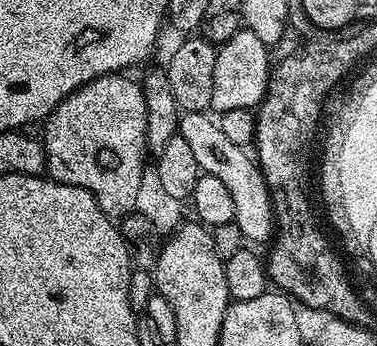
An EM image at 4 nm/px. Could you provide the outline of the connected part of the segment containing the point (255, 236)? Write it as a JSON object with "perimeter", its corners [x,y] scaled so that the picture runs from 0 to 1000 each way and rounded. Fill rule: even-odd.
{"perimeter":[[[485,327],[475,341],[472,393],[501,413],[531,491],[576,506],[576,517],[597,529],[607,564],[618,564],[621,642],[647,691],[658,699],[716,699],[729,656],[729,613],[719,607],[719,558],[674,451],[647,422],[607,405],[586,379],[578,347],[549,327]]]}

